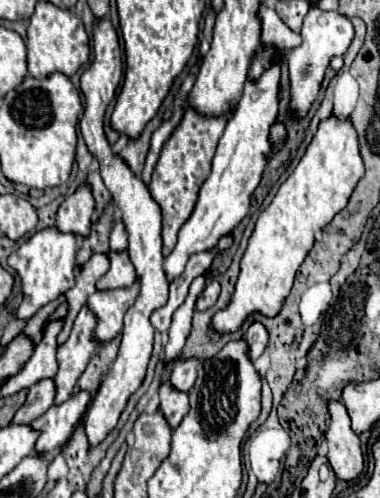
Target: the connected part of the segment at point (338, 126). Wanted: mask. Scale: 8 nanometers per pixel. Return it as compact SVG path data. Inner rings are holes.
M333 116L323 120L293 174L281 184L273 202L259 214L239 264L241 272L233 296L229 304L211 320L211 328L215 332L237 332L253 312L259 312L267 318L273 318L281 312L285 298L291 292L297 268L313 248L315 230L323 230L335 218L335 214L347 206L351 192L355 190L363 172L359 142L351 122L341 122Z

